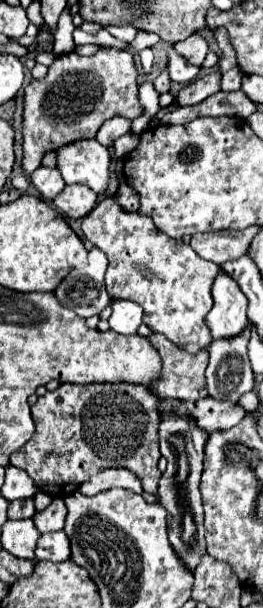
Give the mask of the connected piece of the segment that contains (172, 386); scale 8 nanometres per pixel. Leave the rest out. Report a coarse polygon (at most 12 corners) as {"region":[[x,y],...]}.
{"region":[[167,337],[147,339],[161,357],[159,397],[197,401],[205,389],[207,349],[191,355]]}

